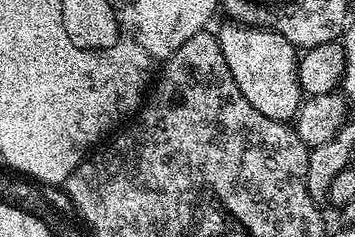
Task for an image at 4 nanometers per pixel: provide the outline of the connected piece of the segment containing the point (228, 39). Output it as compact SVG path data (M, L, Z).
M227 22L223 29L218 29L217 35L221 54L225 54L225 62L233 74L233 82L237 82L245 99L271 119L294 121L301 103L299 56L295 45L276 32L234 22Z

